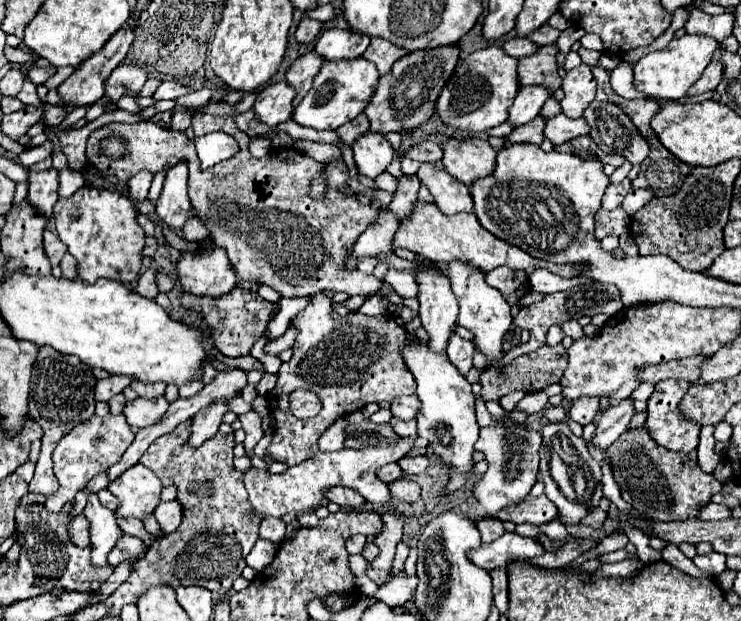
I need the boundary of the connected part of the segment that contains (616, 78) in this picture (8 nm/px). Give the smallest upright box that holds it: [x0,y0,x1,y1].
[610,61,644,99]

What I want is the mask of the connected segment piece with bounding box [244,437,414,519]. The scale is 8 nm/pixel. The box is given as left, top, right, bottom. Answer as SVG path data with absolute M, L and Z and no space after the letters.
M402 437L400 443L392 445L392 447L364 447L364 449L340 449L336 453L316 453L312 459L296 465L296 467L288 467L288 471L280 473L280 475L272 475L266 473L262 469L250 467L244 473L244 483L246 483L246 491L248 491L248 501L254 507L252 515L258 515L262 519L268 517L284 517L286 513L310 513L316 507L320 507L324 503L324 491L328 491L328 487L348 487L358 491L368 503L388 503L390 501L390 493L384 481L380 481L376 477L376 471L386 465L386 463L394 463L400 457L404 457L410 449L412 449L414 437Z

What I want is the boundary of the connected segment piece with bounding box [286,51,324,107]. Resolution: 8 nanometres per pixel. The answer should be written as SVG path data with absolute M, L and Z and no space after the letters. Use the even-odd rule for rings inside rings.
M314 51L302 55L288 71L286 71L286 81L290 83L290 87L294 87L296 97L292 101L292 107L296 107L300 103L300 99L304 99L304 95L310 91L314 77L318 75L320 67L322 67L324 59L320 55L316 55Z

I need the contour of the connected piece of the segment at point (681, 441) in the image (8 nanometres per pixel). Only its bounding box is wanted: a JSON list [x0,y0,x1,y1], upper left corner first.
[646,379,701,453]

